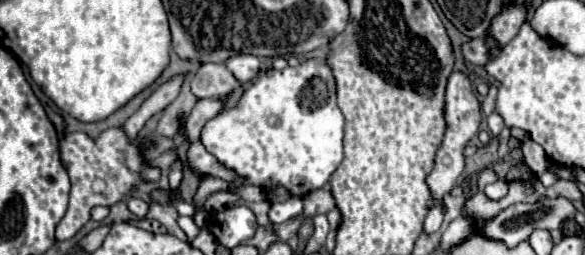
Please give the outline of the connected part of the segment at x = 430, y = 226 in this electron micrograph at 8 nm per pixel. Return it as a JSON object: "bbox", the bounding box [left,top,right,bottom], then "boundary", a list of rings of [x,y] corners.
{"bbox":[425,207,443,233],"boundary":[[[433,207],[433,209],[429,211],[427,219],[425,219],[425,233],[437,231],[439,225],[441,225],[441,221],[443,221],[443,211],[441,211],[441,207]]]}

